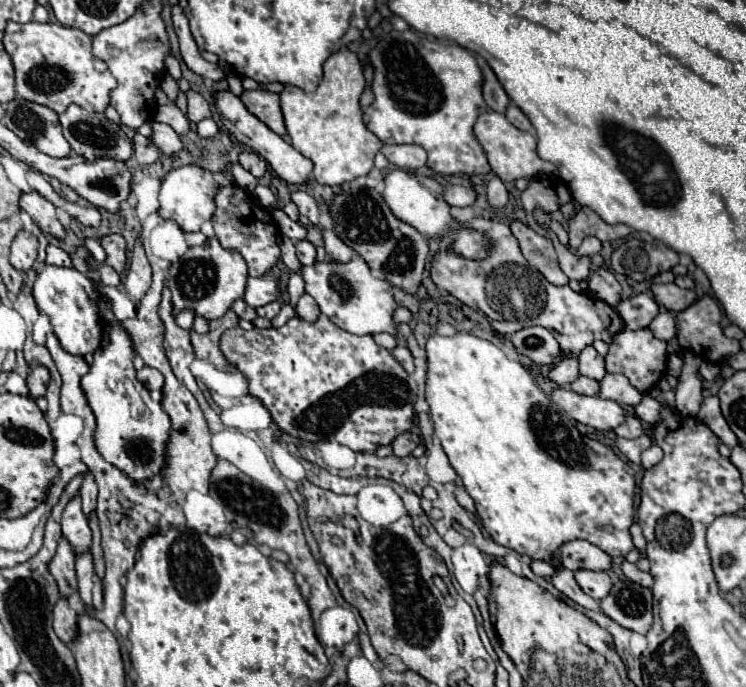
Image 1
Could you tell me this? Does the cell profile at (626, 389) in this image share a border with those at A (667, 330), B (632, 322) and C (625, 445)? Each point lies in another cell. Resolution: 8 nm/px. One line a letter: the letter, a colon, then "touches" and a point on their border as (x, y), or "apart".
A: apart
B: apart
C: apart

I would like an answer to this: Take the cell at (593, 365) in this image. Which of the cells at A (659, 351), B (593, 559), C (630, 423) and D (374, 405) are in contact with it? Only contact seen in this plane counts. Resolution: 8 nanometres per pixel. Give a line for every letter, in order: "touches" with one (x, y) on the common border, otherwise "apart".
A: touches (605, 365)
B: apart
C: apart
D: apart

